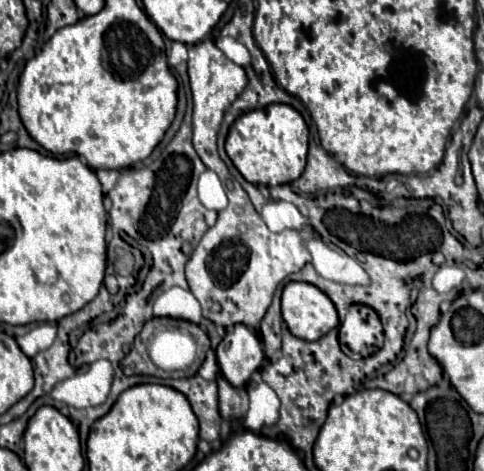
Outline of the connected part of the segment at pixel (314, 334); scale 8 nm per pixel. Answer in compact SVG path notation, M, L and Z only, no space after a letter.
M290 281L282 291L282 317L292 335L316 341L338 325L334 303L310 283Z

